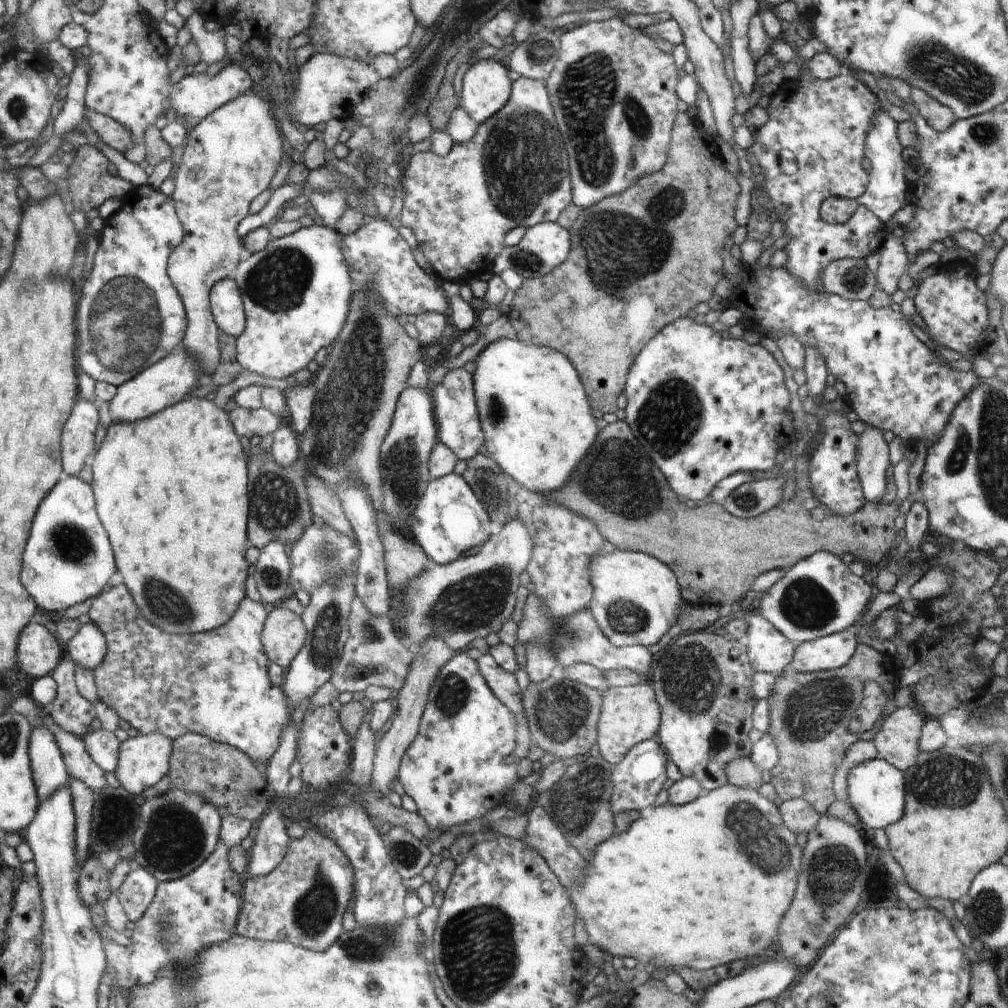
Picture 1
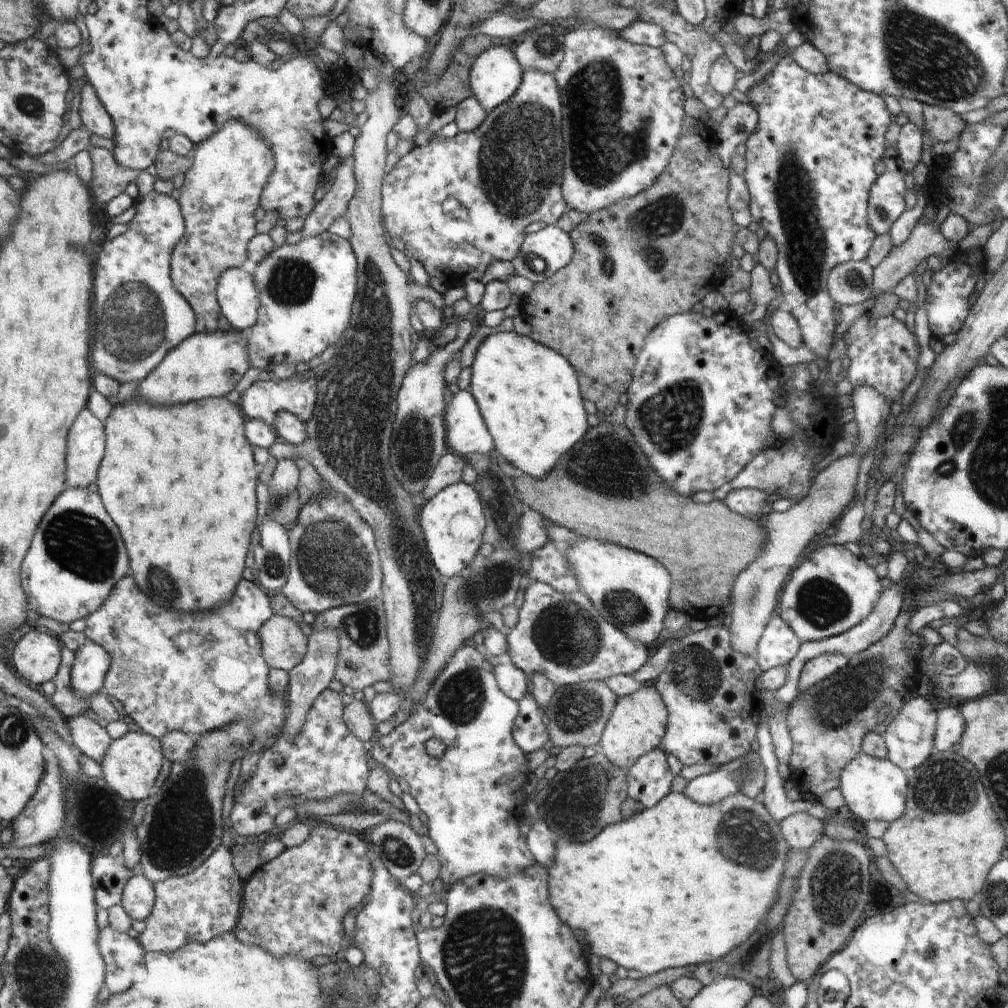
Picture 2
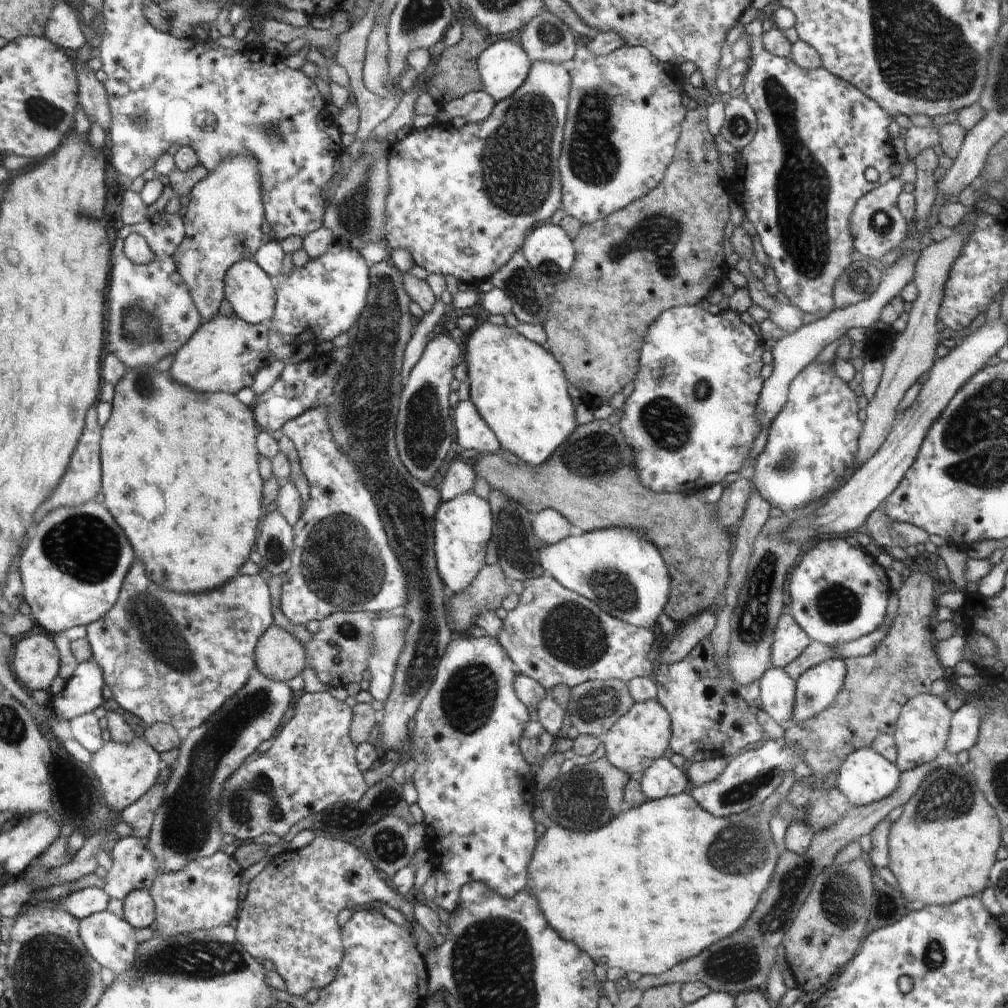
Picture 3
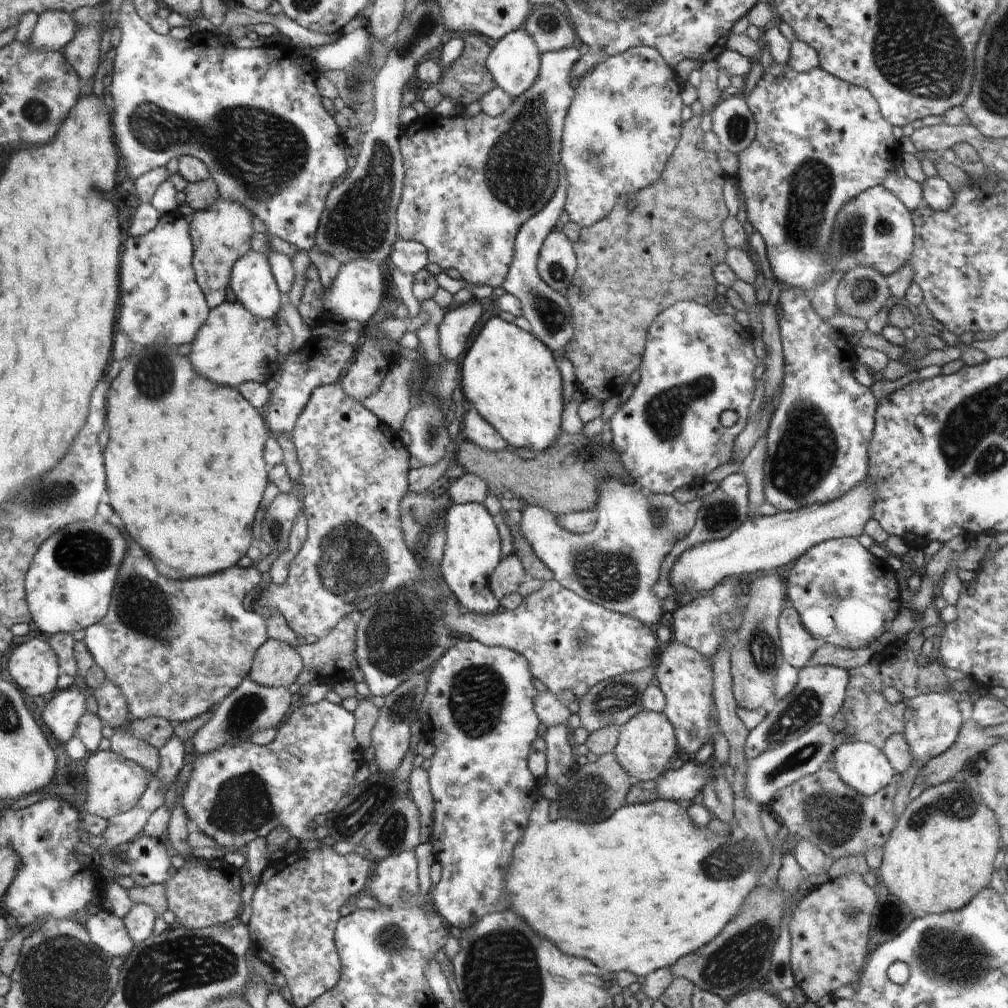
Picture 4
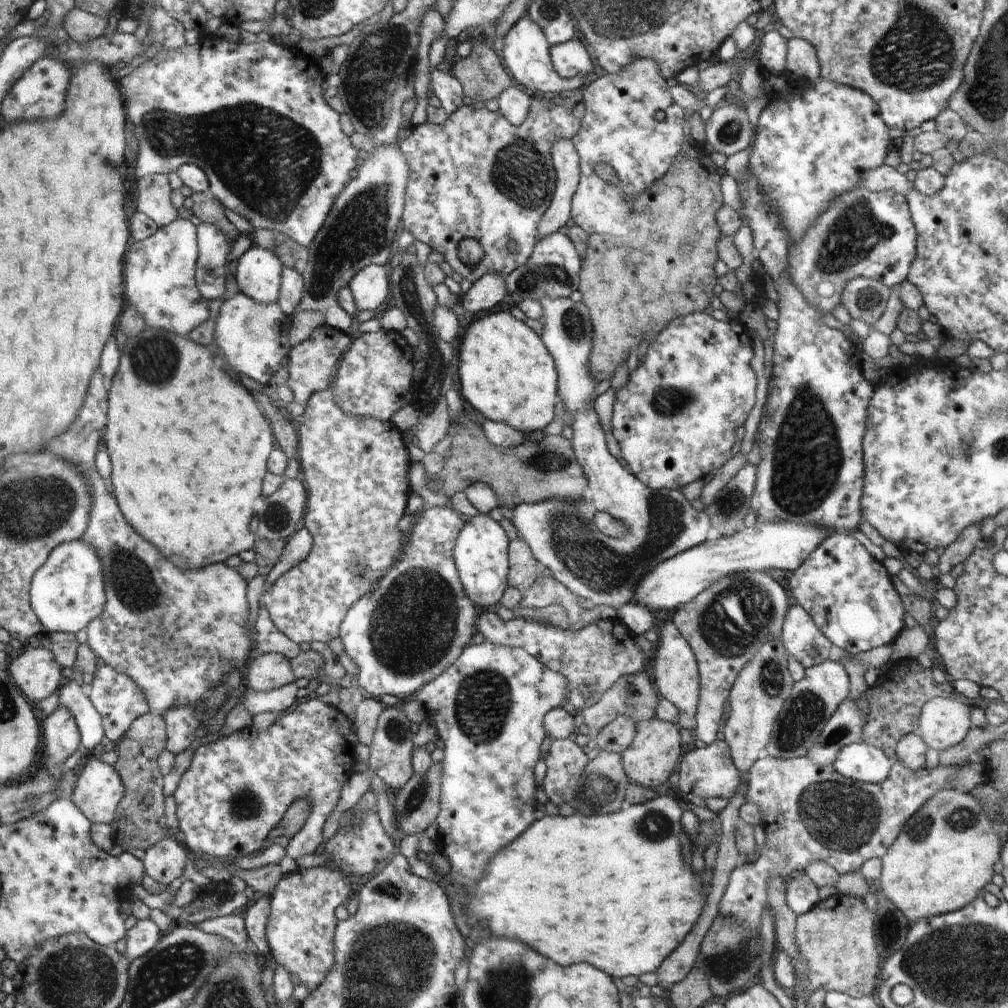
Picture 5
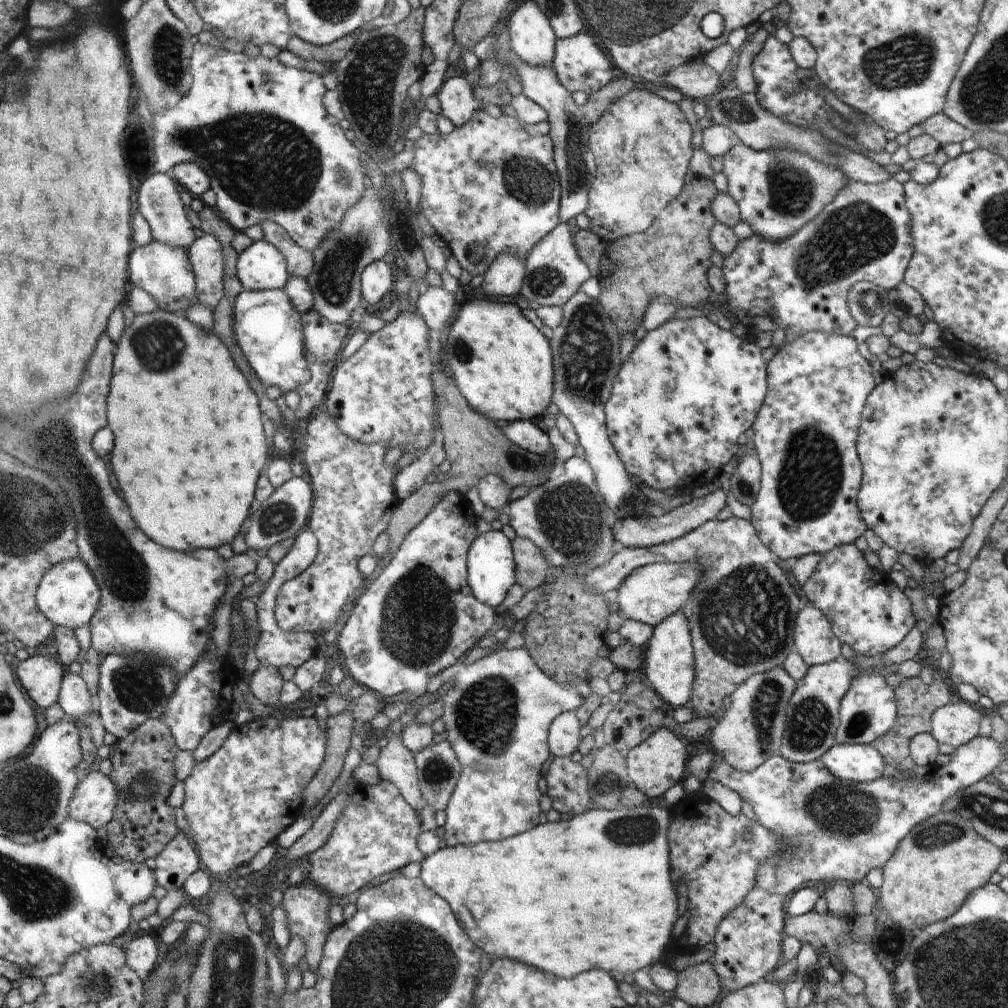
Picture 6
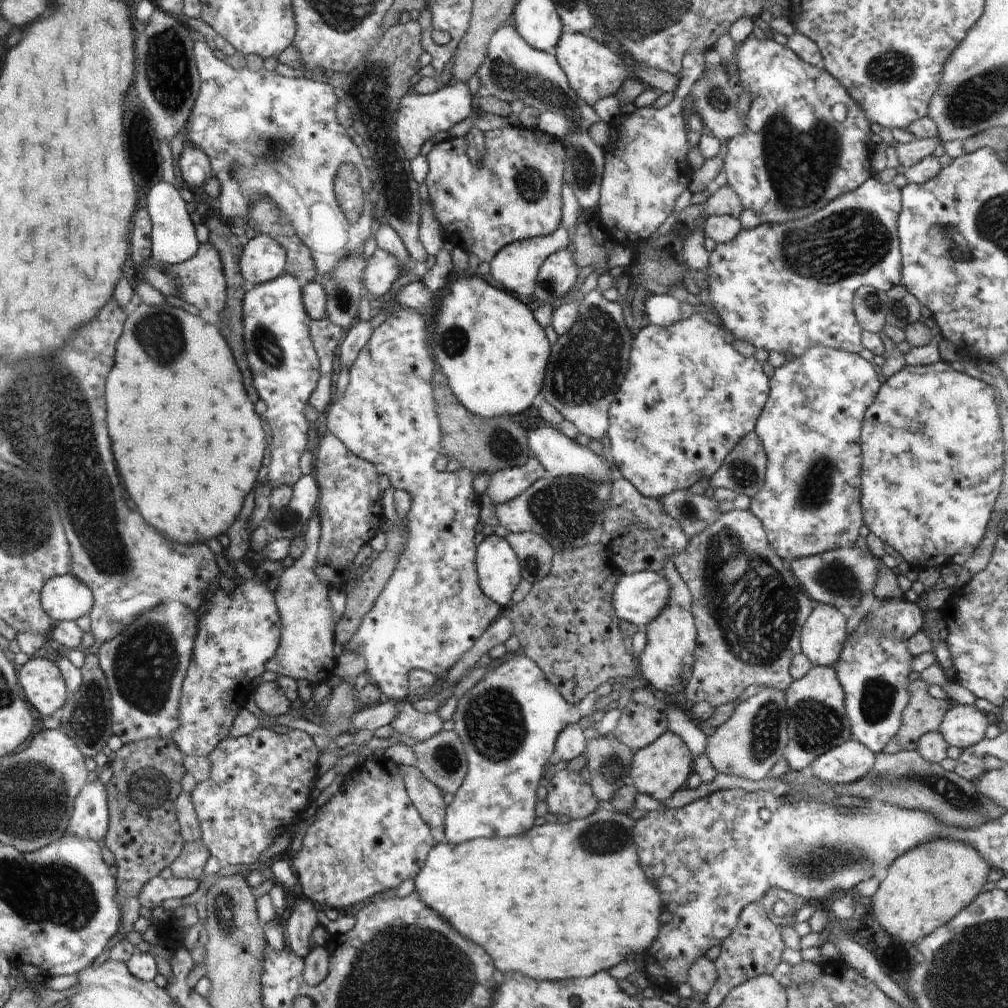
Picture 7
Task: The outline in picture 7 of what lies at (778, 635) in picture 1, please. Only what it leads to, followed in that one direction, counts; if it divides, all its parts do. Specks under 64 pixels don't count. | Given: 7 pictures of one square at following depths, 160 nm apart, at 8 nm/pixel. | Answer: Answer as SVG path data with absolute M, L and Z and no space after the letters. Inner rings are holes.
M815 606L803 626L803 651L813 666L834 666L846 639L846 617L836 607Z

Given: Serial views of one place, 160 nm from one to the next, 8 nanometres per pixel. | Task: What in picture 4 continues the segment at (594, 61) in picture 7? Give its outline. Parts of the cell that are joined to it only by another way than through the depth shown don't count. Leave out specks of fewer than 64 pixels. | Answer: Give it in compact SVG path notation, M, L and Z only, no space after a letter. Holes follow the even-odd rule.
M572 46L571 49L552 51L551 53L542 53L542 69L539 71L539 79L527 91L520 94L520 97L514 98L512 104L500 114L492 117L491 115L476 114L476 116L466 116L465 113L455 117L444 117L430 112L426 116L417 117L412 123L406 126L399 139L400 154L402 154L402 164L404 166L404 187L403 192L396 208L397 237L402 240L417 241L426 248L428 260L430 263L436 263L442 271L449 268L458 270L462 279L468 284L474 284L476 291L486 291L491 288L503 287L507 275L511 271L511 263L515 255L515 239L519 231L532 217L538 212L542 212L555 196L554 190L559 188L558 185L558 166L560 166L560 138L562 136L562 124L566 124L567 114L575 99L575 90L573 83L573 72L579 59L583 57L579 46Z

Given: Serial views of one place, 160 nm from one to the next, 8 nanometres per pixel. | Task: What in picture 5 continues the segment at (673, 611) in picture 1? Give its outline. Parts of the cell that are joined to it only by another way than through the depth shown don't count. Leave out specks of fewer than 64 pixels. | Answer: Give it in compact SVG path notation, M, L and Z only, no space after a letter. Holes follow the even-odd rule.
M580 290L572 292L568 299L551 299L543 298L539 299L538 302L543 306L543 317L540 322L543 324L543 332L541 338L543 342L546 342L548 350L554 356L556 370L559 371L559 393L560 398L563 402L563 408L565 409L565 418L570 419L570 428L572 429L573 437L571 438L572 446L574 446L575 454L578 456L579 465L583 467L585 473L587 474L588 484L590 488L590 494L584 499L573 500L572 497L566 499L552 499L551 501L546 502L537 502L537 503L520 503L518 506L513 508L513 516L511 522L516 527L519 538L524 539L524 542L528 543L528 546L531 547L531 550L534 552L535 557L540 562L540 565L544 568L550 570L551 575L558 581L560 584L563 584L584 600L588 600L588 606L612 606L612 608L618 608L624 606L626 603L634 602L636 588L640 586L640 582L644 581L644 578L650 574L651 570L655 568L656 565L662 564L664 561L669 558L675 557L678 553L683 553L687 551L688 548L698 546L706 542L708 536L710 536L711 530L711 518L706 514L704 509L696 510L691 506L690 501L684 497L681 489L668 490L668 489L653 489L647 484L642 484L639 478L634 478L632 474L628 474L620 462L608 452L606 448L606 440L604 440L604 432L602 432L602 426L598 422L598 416L594 412L594 398L596 398L596 385L598 384L597 380L594 378L593 370L591 369L591 354L593 349L593 337L595 342L595 334L593 333L593 324L591 318L589 317L588 307L582 302L583 296ZM602 511L610 514L610 516L616 517L616 520L620 520L627 526L627 534L622 538L614 538L605 535L602 531L599 531L595 526L594 517L595 512Z

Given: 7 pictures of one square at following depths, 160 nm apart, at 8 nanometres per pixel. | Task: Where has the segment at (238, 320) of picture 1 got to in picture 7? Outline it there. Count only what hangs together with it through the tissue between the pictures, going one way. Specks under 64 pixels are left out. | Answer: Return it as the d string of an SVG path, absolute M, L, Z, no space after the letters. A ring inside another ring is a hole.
M259 234L243 246L239 271L248 286L274 281L286 266L287 253L271 236Z

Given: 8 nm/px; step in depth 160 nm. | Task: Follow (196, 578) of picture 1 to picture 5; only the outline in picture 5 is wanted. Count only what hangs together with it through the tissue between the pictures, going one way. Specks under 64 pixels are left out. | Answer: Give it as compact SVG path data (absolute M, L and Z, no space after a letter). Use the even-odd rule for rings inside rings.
M152 327L139 334L137 337L128 338L120 370L113 378L113 387L109 397L109 423L108 438L105 448L110 450L112 460L114 460L114 484L116 484L116 496L120 498L122 510L126 518L144 534L152 544L156 544L164 556L168 556L172 562L176 558L186 558L190 566L214 565L214 562L224 562L232 554L240 554L242 550L252 550L254 548L254 533L248 530L248 522L252 518L252 504L260 496L262 488L262 478L266 474L266 460L274 448L274 437L266 418L256 406L256 400L250 396L250 392L234 382L224 370L220 370L214 362L216 355L208 350L208 346L192 342L188 336L183 337L174 331L166 329L156 330Z

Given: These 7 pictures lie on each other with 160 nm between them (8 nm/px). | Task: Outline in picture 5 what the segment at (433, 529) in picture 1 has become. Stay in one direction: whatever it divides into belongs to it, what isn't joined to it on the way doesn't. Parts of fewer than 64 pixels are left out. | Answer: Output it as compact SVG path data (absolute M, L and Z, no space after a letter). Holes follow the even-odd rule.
M486 513L472 517L468 526L464 527L455 542L455 565L459 569L459 577L466 588L468 598L480 608L490 608L499 604L506 592L506 576L508 576L508 536L500 524L496 524Z

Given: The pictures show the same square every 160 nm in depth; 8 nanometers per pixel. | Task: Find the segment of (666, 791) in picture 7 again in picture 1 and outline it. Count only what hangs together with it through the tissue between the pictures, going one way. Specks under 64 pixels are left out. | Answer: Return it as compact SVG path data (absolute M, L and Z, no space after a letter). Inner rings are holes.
M650 681L627 687L610 687L602 692L602 712L598 722L598 750L612 766L617 765L639 742L657 737L662 724L662 708Z

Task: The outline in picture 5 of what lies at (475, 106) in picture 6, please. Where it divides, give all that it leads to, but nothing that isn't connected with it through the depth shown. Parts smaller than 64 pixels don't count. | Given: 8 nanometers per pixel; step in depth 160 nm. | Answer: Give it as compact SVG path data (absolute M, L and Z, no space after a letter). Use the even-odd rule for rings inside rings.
M435 69L431 72L429 81L430 93L436 95L441 102L446 114L455 113L463 104L462 97L465 95L462 91L460 81L451 74Z

